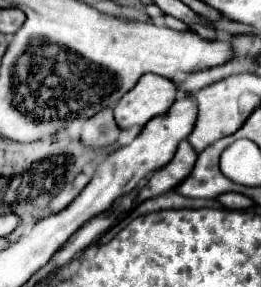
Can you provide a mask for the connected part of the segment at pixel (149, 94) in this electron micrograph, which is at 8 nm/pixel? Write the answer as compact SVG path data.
M147 73L115 105L115 121L121 129L145 125L149 119L163 115L175 101L177 87L171 79Z

